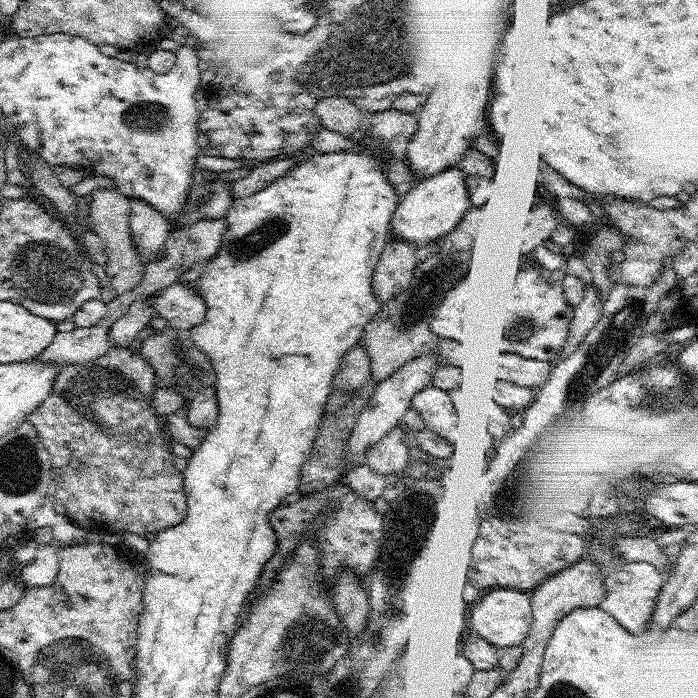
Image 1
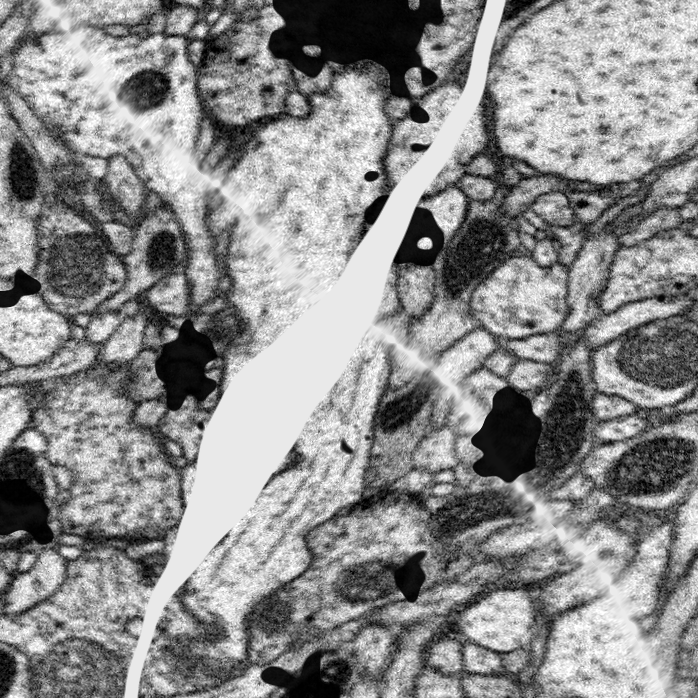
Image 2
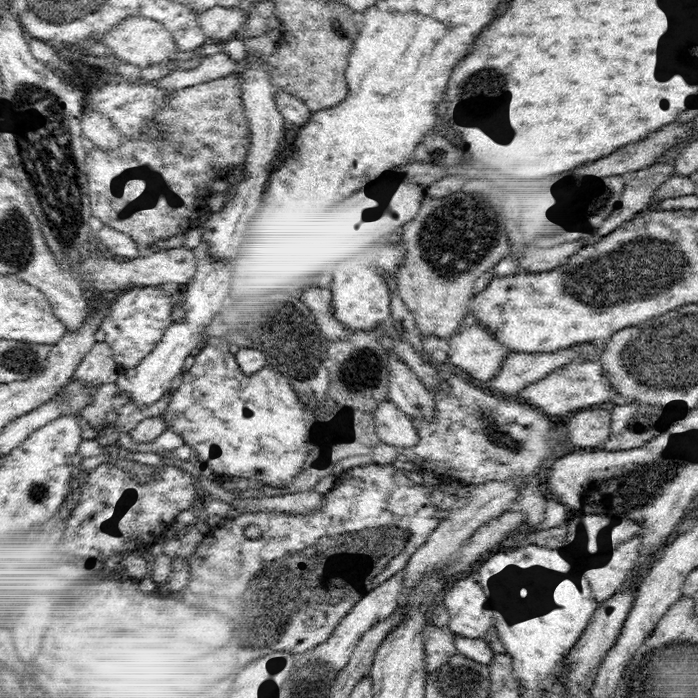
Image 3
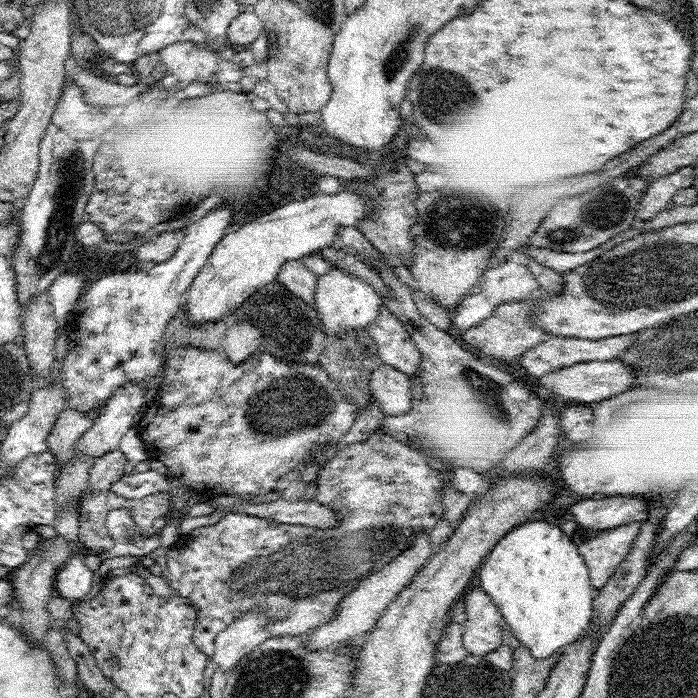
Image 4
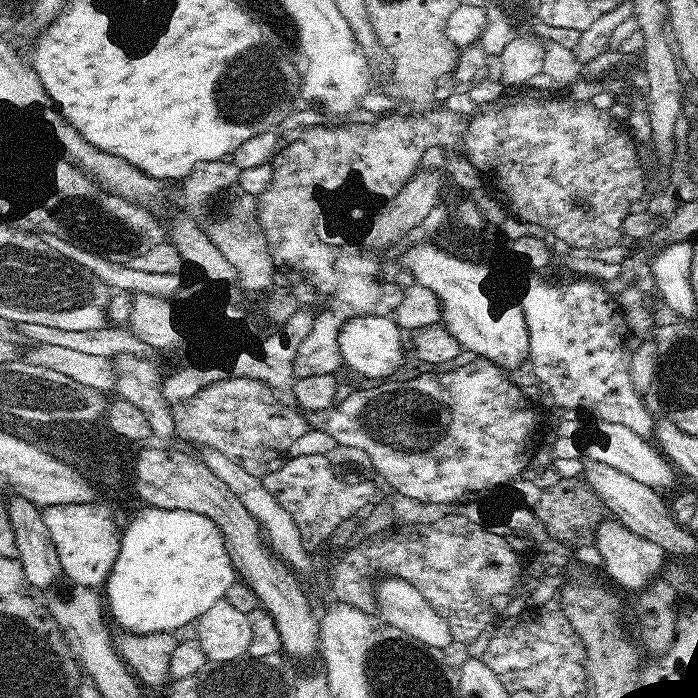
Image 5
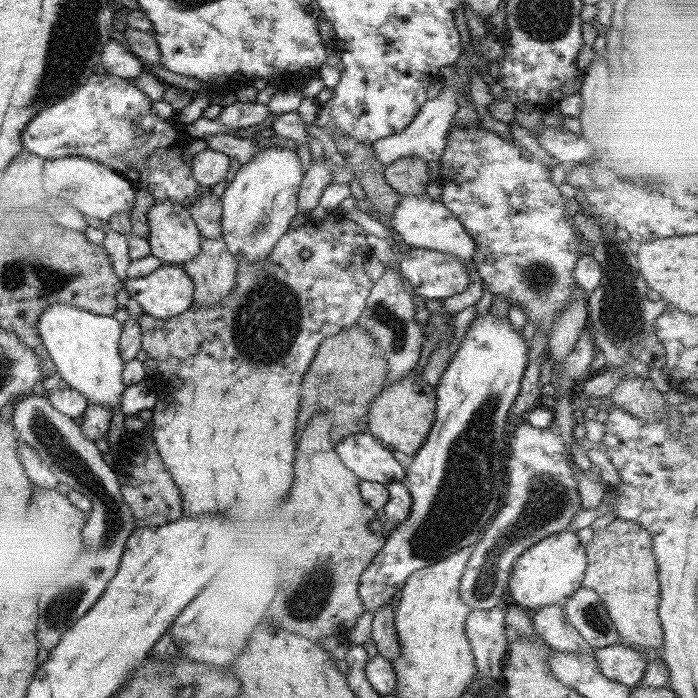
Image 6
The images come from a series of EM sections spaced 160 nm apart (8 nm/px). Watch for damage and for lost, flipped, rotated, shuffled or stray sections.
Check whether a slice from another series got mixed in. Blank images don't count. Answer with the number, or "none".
6

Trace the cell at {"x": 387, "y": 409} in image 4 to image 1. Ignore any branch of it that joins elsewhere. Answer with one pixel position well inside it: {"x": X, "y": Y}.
{"x": 391, "y": 455}

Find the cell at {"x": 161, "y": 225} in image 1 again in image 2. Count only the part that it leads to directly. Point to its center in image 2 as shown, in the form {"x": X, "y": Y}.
{"x": 159, "y": 248}

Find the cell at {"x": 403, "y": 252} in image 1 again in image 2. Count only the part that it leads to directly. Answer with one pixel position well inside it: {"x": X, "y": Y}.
{"x": 417, "y": 289}

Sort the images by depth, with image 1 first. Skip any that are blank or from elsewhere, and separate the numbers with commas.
1, 2, 3, 4, 5

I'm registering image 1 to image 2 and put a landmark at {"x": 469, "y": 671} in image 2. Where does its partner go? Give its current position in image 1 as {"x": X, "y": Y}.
{"x": 480, "y": 675}

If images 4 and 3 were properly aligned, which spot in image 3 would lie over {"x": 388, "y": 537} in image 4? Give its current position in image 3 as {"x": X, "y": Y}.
{"x": 386, "y": 540}

